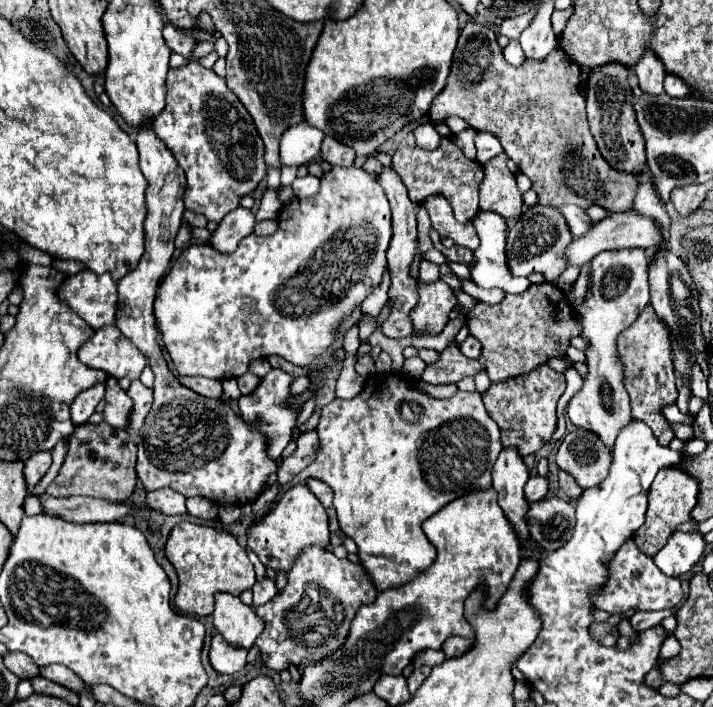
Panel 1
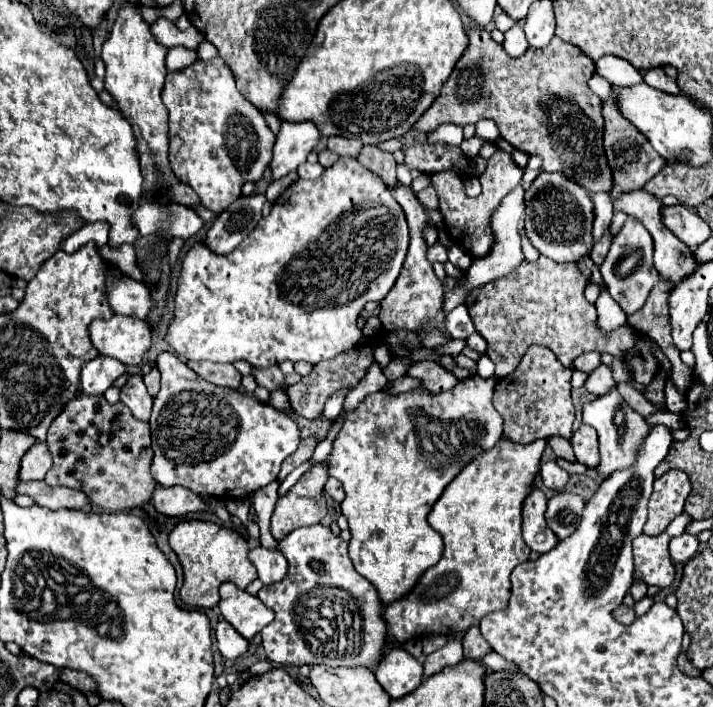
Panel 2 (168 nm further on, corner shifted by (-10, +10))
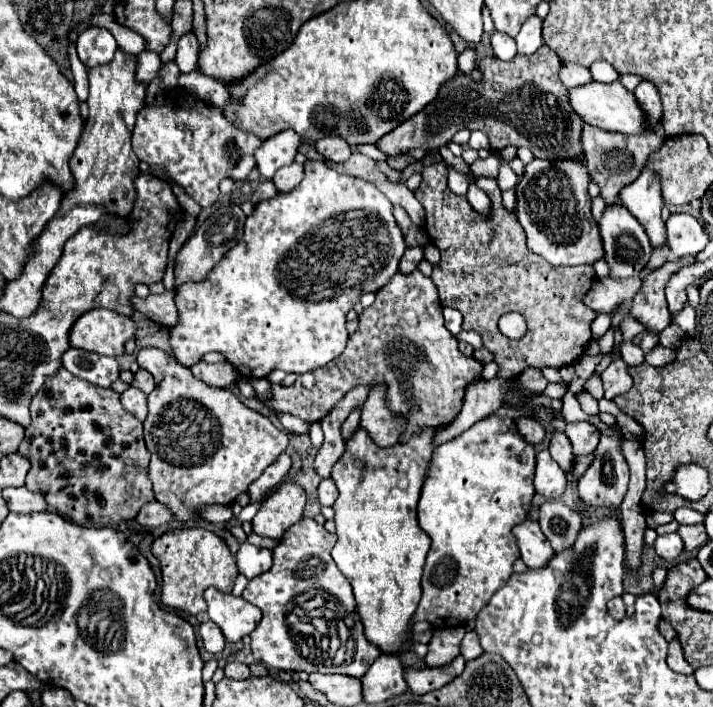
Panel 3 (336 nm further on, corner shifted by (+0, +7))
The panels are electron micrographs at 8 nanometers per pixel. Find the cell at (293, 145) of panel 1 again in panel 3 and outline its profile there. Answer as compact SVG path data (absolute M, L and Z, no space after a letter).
M293 129L281 131L265 139L263 145L255 151L257 169L261 177L271 179L277 173L277 169L281 169L283 165L291 165L295 161L299 143L301 143L301 137Z

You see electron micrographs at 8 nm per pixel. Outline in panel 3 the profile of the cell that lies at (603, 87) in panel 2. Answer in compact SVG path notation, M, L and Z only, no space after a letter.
M563 63L561 67L561 81L567 89L577 89L581 85L587 85L591 79L591 73L587 67L573 65L573 63Z

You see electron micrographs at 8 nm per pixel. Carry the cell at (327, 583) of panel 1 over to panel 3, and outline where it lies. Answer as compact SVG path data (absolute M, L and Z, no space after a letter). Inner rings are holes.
M305 517L289 527L273 549L273 567L249 581L243 599L263 611L261 623L249 635L255 661L279 671L317 671L361 677L381 655L381 651L363 637L365 631L355 609L351 585L331 559L335 541L335 533L329 533L323 525ZM313 619L327 621L327 631L321 633Z

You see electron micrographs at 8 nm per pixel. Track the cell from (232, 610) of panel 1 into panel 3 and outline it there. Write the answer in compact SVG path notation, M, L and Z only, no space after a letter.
M209 587L203 597L209 607L207 615L221 627L227 641L241 641L261 621L261 611L243 597L225 595L213 587Z

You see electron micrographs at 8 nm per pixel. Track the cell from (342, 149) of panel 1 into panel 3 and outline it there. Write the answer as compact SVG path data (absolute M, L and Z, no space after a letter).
M323 137L315 143L317 153L321 153L325 159L331 159L335 163L343 163L351 155L351 147L341 137Z

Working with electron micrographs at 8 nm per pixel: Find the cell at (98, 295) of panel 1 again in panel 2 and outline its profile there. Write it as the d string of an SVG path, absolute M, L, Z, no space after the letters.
M123 276L119 280L109 282L109 304L115 314L121 316L135 316L135 318L147 318L149 312L155 308L155 302L151 298L151 290L143 282L135 282L129 276Z

